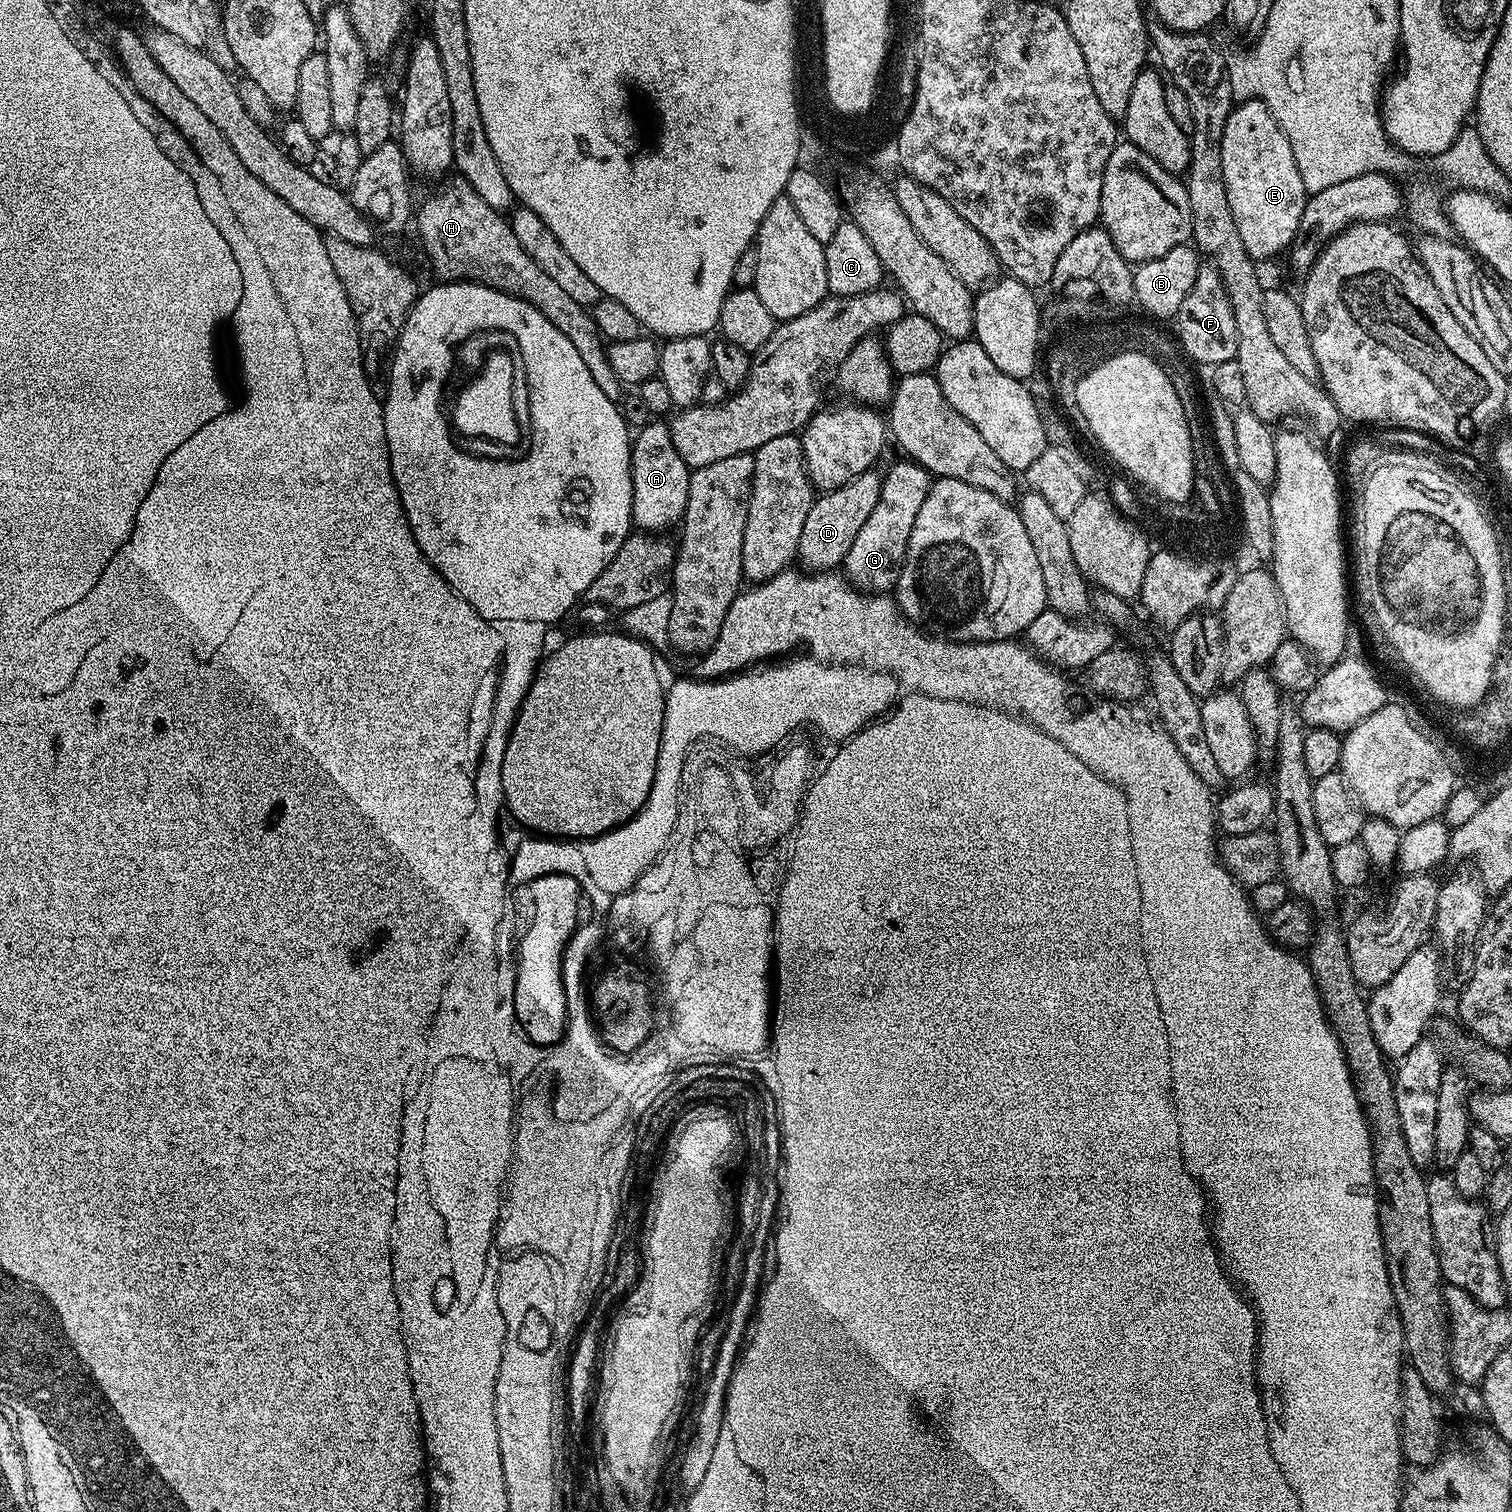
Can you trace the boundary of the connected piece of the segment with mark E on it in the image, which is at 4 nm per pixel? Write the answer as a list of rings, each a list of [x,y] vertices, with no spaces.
[[[1258,99],[1237,103],[1230,118],[1226,118],[1222,178],[1226,178],[1226,199],[1230,201],[1242,246],[1246,246],[1252,259],[1263,262],[1279,252],[1287,253],[1298,234],[1310,193],[1302,182],[1302,174],[1298,174],[1298,162],[1294,162],[1294,150],[1290,150],[1282,126]]]

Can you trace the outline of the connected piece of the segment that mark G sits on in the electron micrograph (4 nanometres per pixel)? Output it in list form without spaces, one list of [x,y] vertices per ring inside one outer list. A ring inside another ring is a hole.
[[[907,458],[900,460],[888,473],[883,473],[878,506],[862,522],[862,530],[858,530],[858,538],[854,538],[854,546],[850,546],[850,554],[846,554],[842,565],[848,583],[864,593],[888,594],[895,589],[910,530],[914,530],[914,518],[918,518],[918,510],[932,488],[933,477],[922,465]]]

